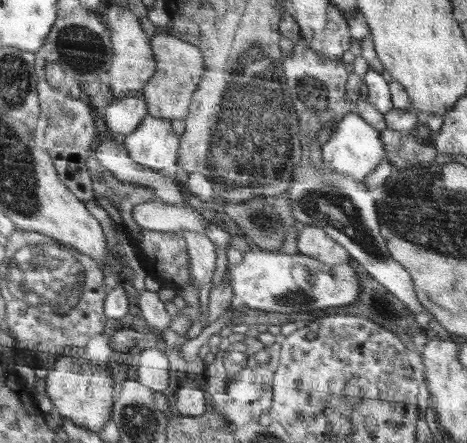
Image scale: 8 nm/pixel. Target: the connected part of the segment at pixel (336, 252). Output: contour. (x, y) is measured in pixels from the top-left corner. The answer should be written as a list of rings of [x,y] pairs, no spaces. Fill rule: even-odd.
[[[304,226],[299,232],[297,250],[331,266],[346,264],[351,258],[347,249],[336,242],[335,238],[315,226]]]

